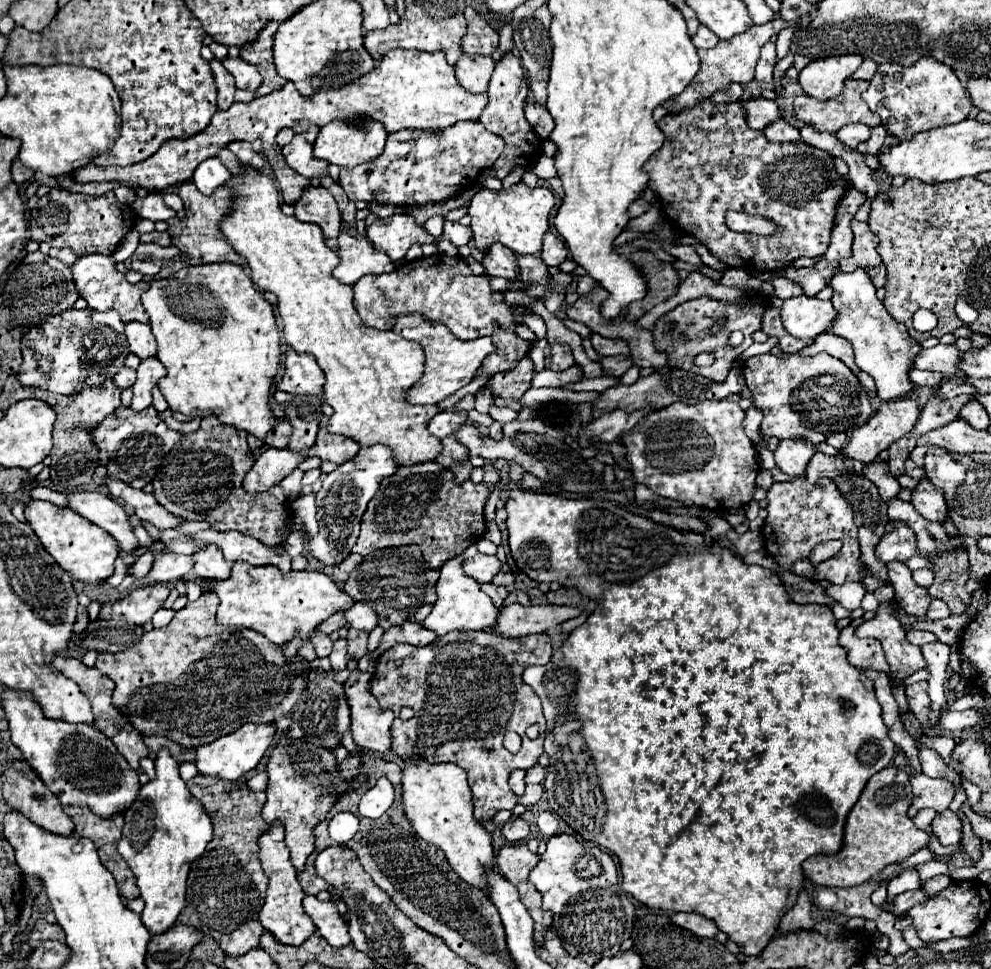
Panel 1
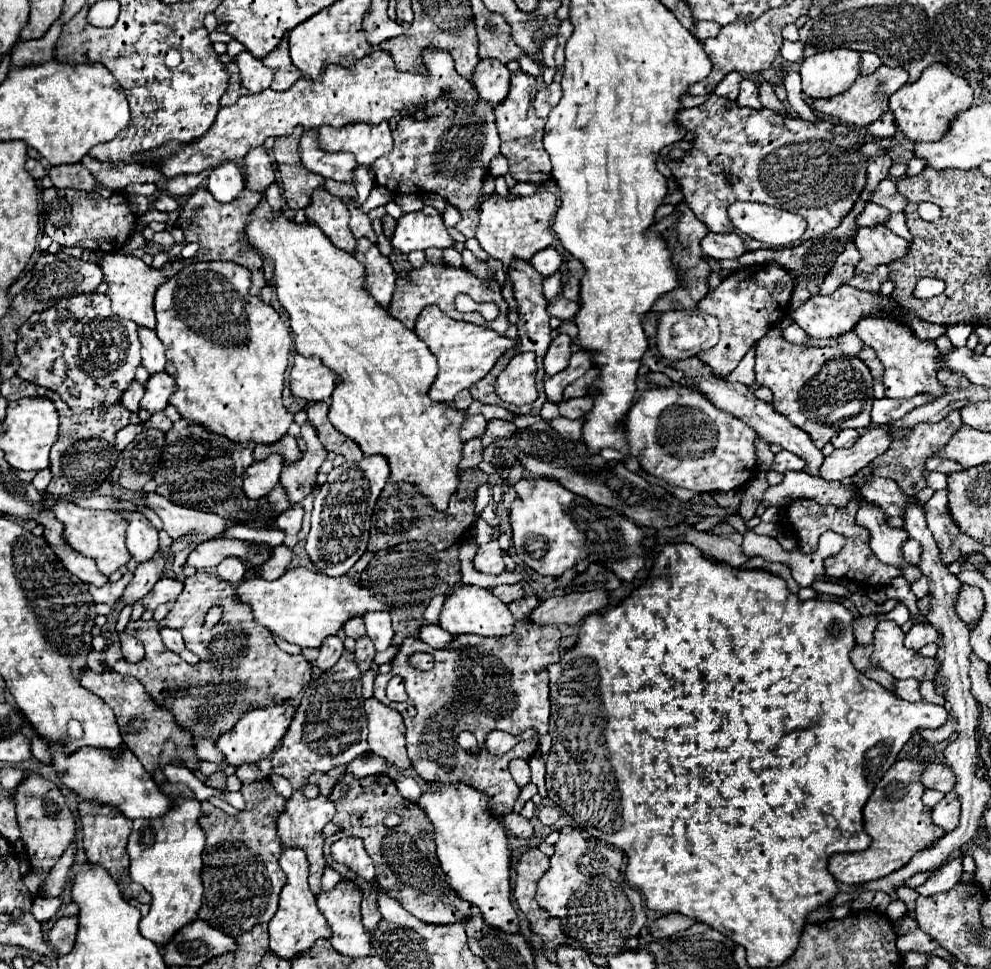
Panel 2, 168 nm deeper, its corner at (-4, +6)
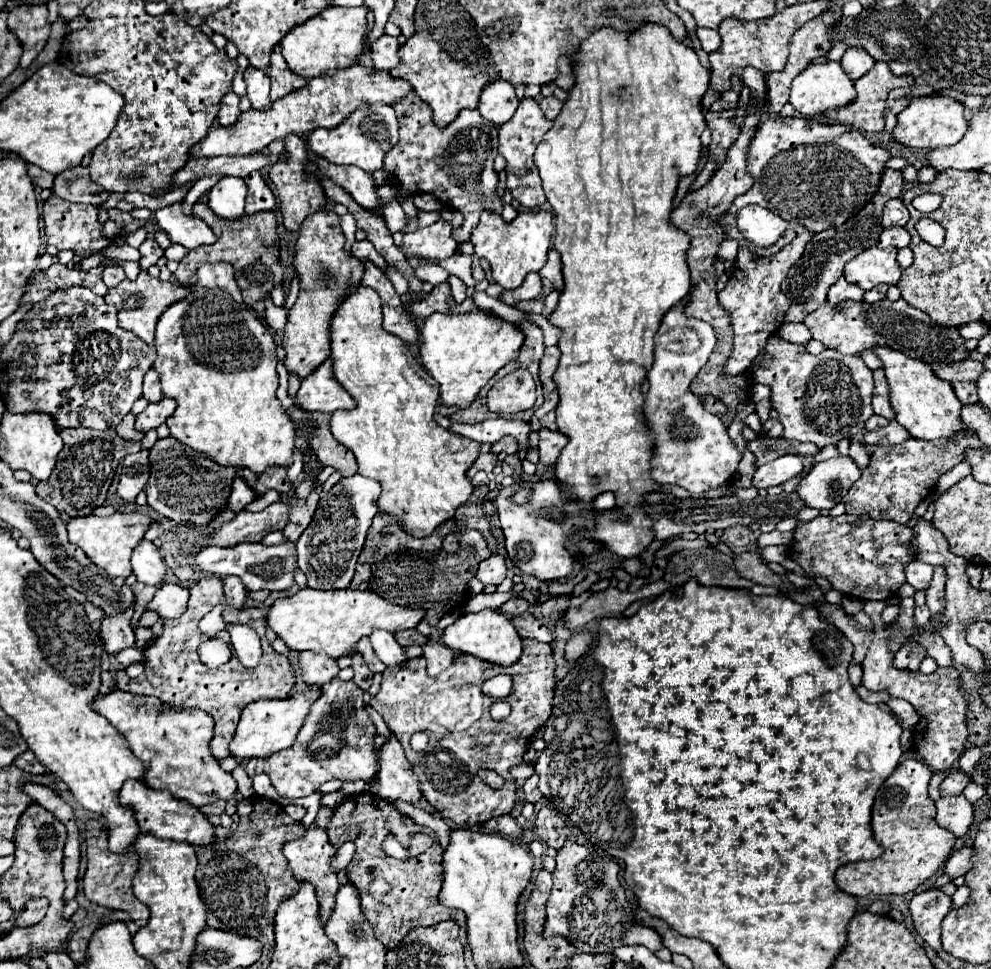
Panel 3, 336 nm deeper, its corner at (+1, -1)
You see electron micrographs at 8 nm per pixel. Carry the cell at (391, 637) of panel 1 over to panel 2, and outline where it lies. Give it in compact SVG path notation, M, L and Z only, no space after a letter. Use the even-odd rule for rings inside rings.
M423 625L419 629L419 639L427 645L431 645L433 649L443 649L447 647L447 643L453 639L445 629L441 629L439 625Z

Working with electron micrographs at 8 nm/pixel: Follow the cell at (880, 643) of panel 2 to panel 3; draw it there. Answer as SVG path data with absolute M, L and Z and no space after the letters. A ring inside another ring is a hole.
M866 601L866 614L874 622L876 638L862 662L864 678L862 686L866 686L872 692L888 692L890 696L908 700L914 710L920 714L920 722L914 726L914 746L916 752L926 760L926 764L932 770L948 770L952 764L962 756L966 748L966 700L962 696L962 690L958 686L958 672L952 668L938 668L934 674L922 674L922 672L910 672L910 670L896 670L892 666L892 654L888 650L888 634L884 628L884 622L880 618L880 612L886 607L885 601Z

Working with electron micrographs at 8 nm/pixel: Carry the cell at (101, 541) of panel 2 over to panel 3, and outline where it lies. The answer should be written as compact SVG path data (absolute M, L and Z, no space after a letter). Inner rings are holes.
M116 512L108 518L100 518L100 516L84 516L84 518L72 518L68 524L68 540L76 546L80 546L86 556L100 568L104 568L110 576L120 576L120 578L128 578L132 574L132 566L130 566L130 556L132 550L138 546L138 542L144 538L146 530L150 528L154 520L148 514L140 514L140 512L132 512L132 514L124 514L124 512Z

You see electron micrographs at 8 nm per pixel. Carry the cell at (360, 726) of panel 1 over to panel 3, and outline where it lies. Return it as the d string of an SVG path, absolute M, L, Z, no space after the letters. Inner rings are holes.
M392 736L384 744L380 754L382 754L380 756L382 764L378 774L370 782L370 792L388 802L396 802L396 800L404 800L408 804L420 802L422 792L418 788L418 778L404 756L400 742Z

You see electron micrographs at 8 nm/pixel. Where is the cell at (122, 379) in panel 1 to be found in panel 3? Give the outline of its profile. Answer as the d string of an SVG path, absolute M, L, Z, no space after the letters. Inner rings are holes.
M132 412L124 416L124 420L122 420L122 424L116 428L116 432L118 432L122 438L130 440L130 442L140 442L142 436L144 436L144 434L140 434L140 432L134 430L134 414L132 414Z

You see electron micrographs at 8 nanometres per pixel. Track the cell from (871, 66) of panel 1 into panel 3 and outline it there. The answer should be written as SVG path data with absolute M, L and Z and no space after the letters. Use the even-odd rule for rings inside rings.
M848 48L844 52L840 64L842 64L842 70L848 74L850 80L858 80L860 76L864 76L874 66L874 58L862 48Z

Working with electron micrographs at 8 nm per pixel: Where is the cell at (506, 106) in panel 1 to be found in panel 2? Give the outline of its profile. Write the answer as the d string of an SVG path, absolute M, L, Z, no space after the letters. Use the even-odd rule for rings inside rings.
M519 71L511 73L511 87L505 101L495 107L495 125L501 137L501 155L509 159L509 171L517 181L533 181L541 185L551 179L551 161L543 149L543 119L533 111L533 97L537 93L537 79Z

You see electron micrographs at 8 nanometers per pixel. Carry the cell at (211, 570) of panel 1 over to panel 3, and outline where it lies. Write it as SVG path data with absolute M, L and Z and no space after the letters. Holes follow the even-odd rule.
M226 576L224 578L224 604L232 608L246 608L246 588L238 576Z

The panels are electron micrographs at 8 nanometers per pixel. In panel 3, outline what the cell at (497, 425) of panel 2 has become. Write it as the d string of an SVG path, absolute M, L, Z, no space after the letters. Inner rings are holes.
M504 436L496 444L492 444L490 450L494 454L500 454L500 452L504 452L504 454L516 454L518 452L518 442L512 436Z

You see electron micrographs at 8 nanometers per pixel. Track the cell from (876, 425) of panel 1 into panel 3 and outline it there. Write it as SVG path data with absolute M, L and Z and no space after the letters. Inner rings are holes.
M836 456L818 462L812 472L800 480L796 494L808 508L834 508L858 478L860 470L850 456Z

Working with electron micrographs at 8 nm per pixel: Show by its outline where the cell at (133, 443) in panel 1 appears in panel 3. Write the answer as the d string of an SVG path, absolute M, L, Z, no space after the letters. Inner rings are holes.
M148 450L126 456L122 460L122 466L124 466L124 474L120 476L120 482L118 482L118 494L126 502L134 502L138 492L142 492L142 488L146 486L148 476L150 476Z

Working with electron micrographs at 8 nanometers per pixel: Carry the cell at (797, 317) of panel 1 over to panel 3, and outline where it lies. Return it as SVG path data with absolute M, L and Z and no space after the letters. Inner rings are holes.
M902 298L896 302L880 300L874 304L846 302L842 308L822 304L818 310L806 316L804 324L812 332L814 340L820 340L826 348L838 350L840 354L862 354L864 350L872 350L876 346L890 346L892 350L928 364L952 364L970 358L970 350L964 346L964 338L960 336L958 328L942 328L940 324L934 324L930 316L906 304Z

